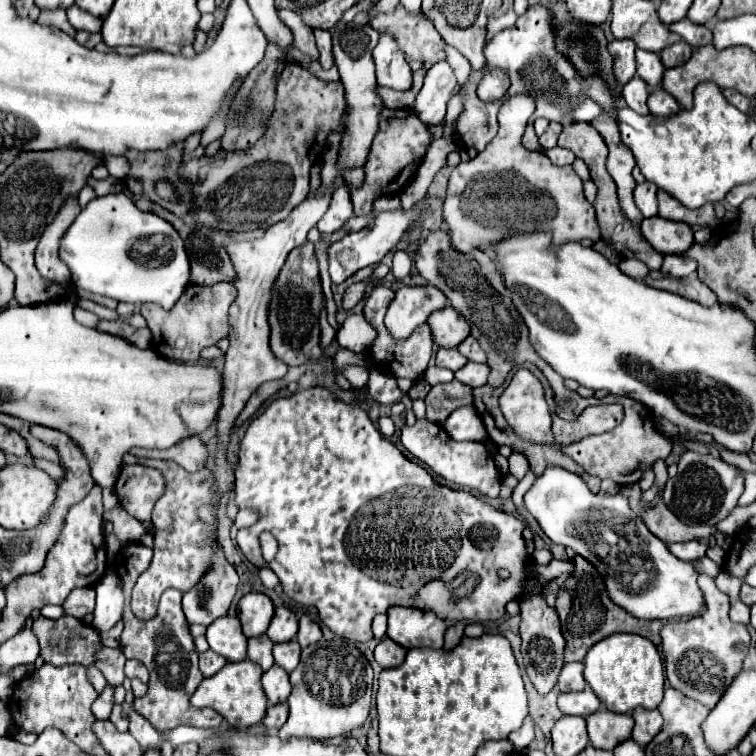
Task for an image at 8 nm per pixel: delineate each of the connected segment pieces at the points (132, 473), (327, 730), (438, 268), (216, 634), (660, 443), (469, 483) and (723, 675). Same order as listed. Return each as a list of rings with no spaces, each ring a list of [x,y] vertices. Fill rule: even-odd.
[[[123,466],[115,492],[121,506],[137,520],[149,520],[155,502],[163,496],[163,476],[155,468],[147,466]]]
[[[321,640],[301,652],[299,666],[289,674],[293,692],[289,696],[289,720],[279,728],[281,740],[309,738],[329,740],[361,728],[371,708],[373,668],[363,652],[349,640]],[[313,678],[319,686],[313,692]]]
[[[433,230],[433,232],[429,232],[429,236],[423,242],[417,244],[415,266],[417,266],[419,274],[429,284],[439,288],[447,296],[449,304],[469,322],[471,336],[475,340],[479,340],[481,348],[487,354],[487,364],[491,366],[491,374],[489,374],[489,384],[491,386],[501,386],[513,366],[519,366],[521,362],[533,362],[543,372],[547,382],[551,384],[553,398],[555,398],[555,412],[563,420],[575,420],[587,406],[595,406],[595,404],[611,400],[611,398],[605,398],[605,400],[583,398],[577,392],[567,390],[563,386],[563,378],[531,346],[529,330],[527,330],[523,318],[519,316],[517,308],[513,306],[511,296],[509,294],[499,294],[497,290],[493,290],[491,284],[487,282],[487,278],[477,270],[479,264],[471,256],[465,256],[465,254],[457,252],[451,246],[451,238],[445,230]]]
[[[223,616],[207,628],[207,642],[213,652],[225,656],[229,662],[247,658],[247,636],[241,630],[239,618]]]
[[[613,398],[613,402],[625,404],[625,418],[613,432],[583,438],[581,442],[571,444],[563,450],[577,464],[581,464],[587,474],[597,476],[597,478],[611,478],[619,486],[629,486],[629,484],[635,484],[641,480],[645,468],[651,468],[657,460],[665,460],[669,456],[673,444],[669,438],[665,438],[657,432],[655,418],[647,406],[643,406],[631,398]],[[647,438],[649,438],[649,456],[647,456]]]
[[[417,420],[413,426],[403,426],[401,442],[415,458],[419,458],[447,482],[457,484],[461,488],[477,490],[489,498],[499,496],[499,470],[483,442],[455,442],[439,424],[433,424],[429,420]]]
[[[713,578],[711,588],[713,602],[703,616],[669,622],[661,632],[667,682],[685,696],[705,704],[707,708],[715,708],[719,698],[725,694],[725,688],[729,688],[733,678],[741,672],[743,658],[747,656],[751,644],[747,626],[729,620],[729,596],[715,586]]]

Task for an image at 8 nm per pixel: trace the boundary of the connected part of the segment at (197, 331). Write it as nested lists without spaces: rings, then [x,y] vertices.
[[[221,282],[215,286],[189,284],[171,310],[161,308],[159,304],[143,304],[141,314],[153,332],[153,346],[161,356],[179,362],[197,362],[199,352],[205,346],[213,346],[221,338],[227,338],[227,310],[231,300],[235,300],[235,286],[231,282]]]

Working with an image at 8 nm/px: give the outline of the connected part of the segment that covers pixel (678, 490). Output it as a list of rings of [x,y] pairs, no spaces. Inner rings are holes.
[[[687,450],[679,460],[677,476],[667,480],[667,486],[663,490],[663,502],[685,524],[695,522],[695,524],[707,524],[715,528],[721,520],[725,520],[731,514],[741,494],[743,494],[743,474],[741,472],[737,472],[731,464],[719,458],[701,456],[701,454]]]

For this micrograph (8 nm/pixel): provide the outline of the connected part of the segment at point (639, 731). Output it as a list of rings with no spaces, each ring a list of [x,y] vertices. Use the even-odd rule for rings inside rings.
[[[635,708],[633,710],[635,726],[633,726],[633,740],[641,746],[647,746],[655,734],[659,734],[663,726],[663,718],[657,710],[647,710],[647,708]]]

